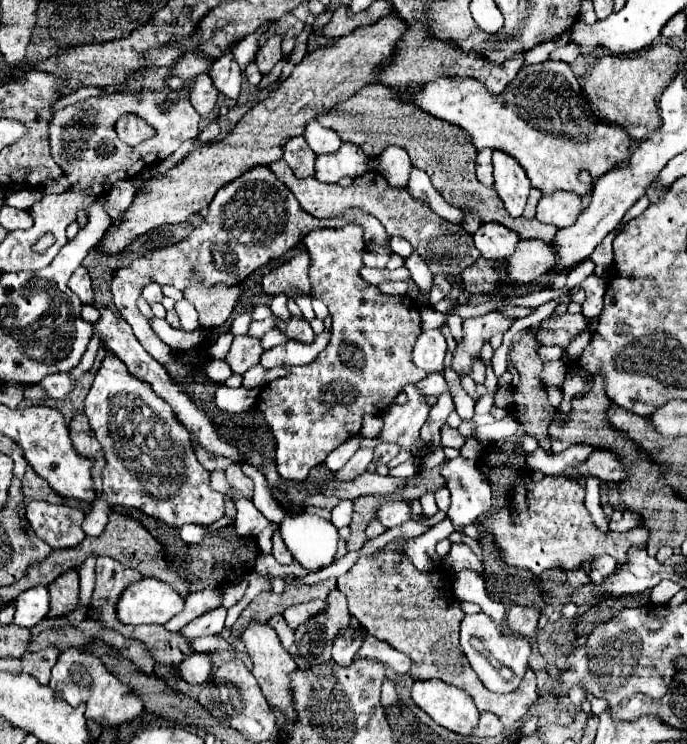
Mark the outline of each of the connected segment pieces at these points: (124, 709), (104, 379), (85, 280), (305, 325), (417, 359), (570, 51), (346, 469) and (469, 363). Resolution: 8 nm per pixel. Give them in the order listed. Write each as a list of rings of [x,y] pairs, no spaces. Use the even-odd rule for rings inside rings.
[[[67,650],[65,654],[59,656],[57,664],[51,670],[49,688],[55,692],[55,698],[61,698],[71,706],[85,704],[87,706],[85,718],[95,720],[97,724],[107,728],[119,726],[123,722],[131,722],[143,710],[141,700],[135,694],[129,694],[129,690],[125,690],[125,686],[117,678],[113,678],[109,670],[105,670],[105,666],[97,662],[97,658],[81,650]]]
[[[107,356],[103,360],[93,380],[93,388],[85,398],[85,414],[107,458],[107,464],[103,468],[103,494],[99,496],[99,500],[93,502],[93,510],[83,522],[83,532],[87,536],[101,535],[108,523],[108,508],[113,504],[127,504],[131,508],[139,508],[141,512],[178,528],[184,524],[209,526],[225,516],[225,496],[211,490],[209,472],[199,464],[193,446],[189,444],[189,432],[177,422],[177,418],[171,416],[171,406],[157,398],[153,390],[149,390],[149,384],[127,374],[127,366],[117,356]]]
[[[79,266],[73,276],[69,278],[67,286],[79,296],[83,304],[93,304],[93,290],[91,290],[91,278],[83,266]]]
[[[291,318],[291,320],[287,320],[287,322],[277,322],[277,326],[275,326],[277,330],[281,330],[281,332],[285,332],[285,336],[287,338],[291,338],[291,340],[297,340],[297,342],[305,342],[305,344],[311,344],[313,340],[315,340],[315,334],[313,334],[313,330],[311,330],[311,326],[309,326],[309,322],[305,320],[305,318]]]
[[[423,330],[413,350],[413,362],[419,368],[427,370],[429,374],[437,372],[443,366],[445,350],[447,350],[447,342],[441,330]]]
[[[570,43],[564,47],[555,49],[551,55],[550,60],[563,61],[572,64],[580,56],[579,46]]]
[[[359,448],[353,454],[353,458],[341,470],[335,472],[335,480],[339,480],[339,482],[355,480],[359,474],[363,474],[367,470],[371,460],[373,460],[373,448]]]
[[[497,310],[477,316],[477,318],[465,318],[463,338],[457,342],[457,348],[451,360],[451,368],[457,374],[469,374],[473,368],[473,362],[479,360],[481,356],[483,344],[489,342],[495,334],[505,334],[513,326],[513,322],[515,318],[503,316]]]

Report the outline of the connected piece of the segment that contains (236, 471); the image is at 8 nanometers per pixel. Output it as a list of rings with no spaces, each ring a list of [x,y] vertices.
[[[233,464],[233,466],[229,466],[229,470],[225,470],[225,474],[227,474],[227,482],[231,484],[231,488],[235,488],[237,492],[241,492],[249,498],[253,496],[253,482],[241,472],[241,466]]]

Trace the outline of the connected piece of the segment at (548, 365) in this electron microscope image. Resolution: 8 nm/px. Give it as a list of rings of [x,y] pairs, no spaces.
[[[545,360],[543,362],[543,370],[539,374],[541,378],[541,384],[545,390],[549,388],[559,388],[561,390],[561,384],[563,384],[563,376],[565,376],[565,370],[561,368],[561,360]]]

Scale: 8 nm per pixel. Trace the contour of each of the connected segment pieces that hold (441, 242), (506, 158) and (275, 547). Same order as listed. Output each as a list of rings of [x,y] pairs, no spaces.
[[[277,160],[269,168],[293,192],[293,196],[299,200],[299,204],[311,216],[335,218],[335,216],[341,216],[349,208],[361,208],[363,212],[375,216],[385,226],[389,236],[405,238],[413,246],[413,250],[419,256],[423,256],[423,260],[427,262],[427,266],[433,274],[459,276],[467,266],[471,266],[479,258],[479,250],[475,248],[473,238],[467,232],[463,232],[461,228],[439,218],[437,214],[433,214],[429,206],[411,198],[407,190],[391,188],[387,184],[387,180],[377,172],[369,172],[369,174],[355,178],[349,188],[339,188],[339,184],[323,184],[317,178],[307,178],[307,180],[295,178],[293,170],[289,170],[289,166],[285,166],[285,160]]]
[[[493,150],[493,168],[495,190],[505,204],[505,210],[513,218],[519,218],[531,190],[529,178],[525,178],[525,170],[521,170],[521,164],[503,150]]]
[[[279,530],[273,536],[272,554],[277,562],[282,565],[289,565],[293,561],[291,554],[289,554],[285,544],[283,544]]]

